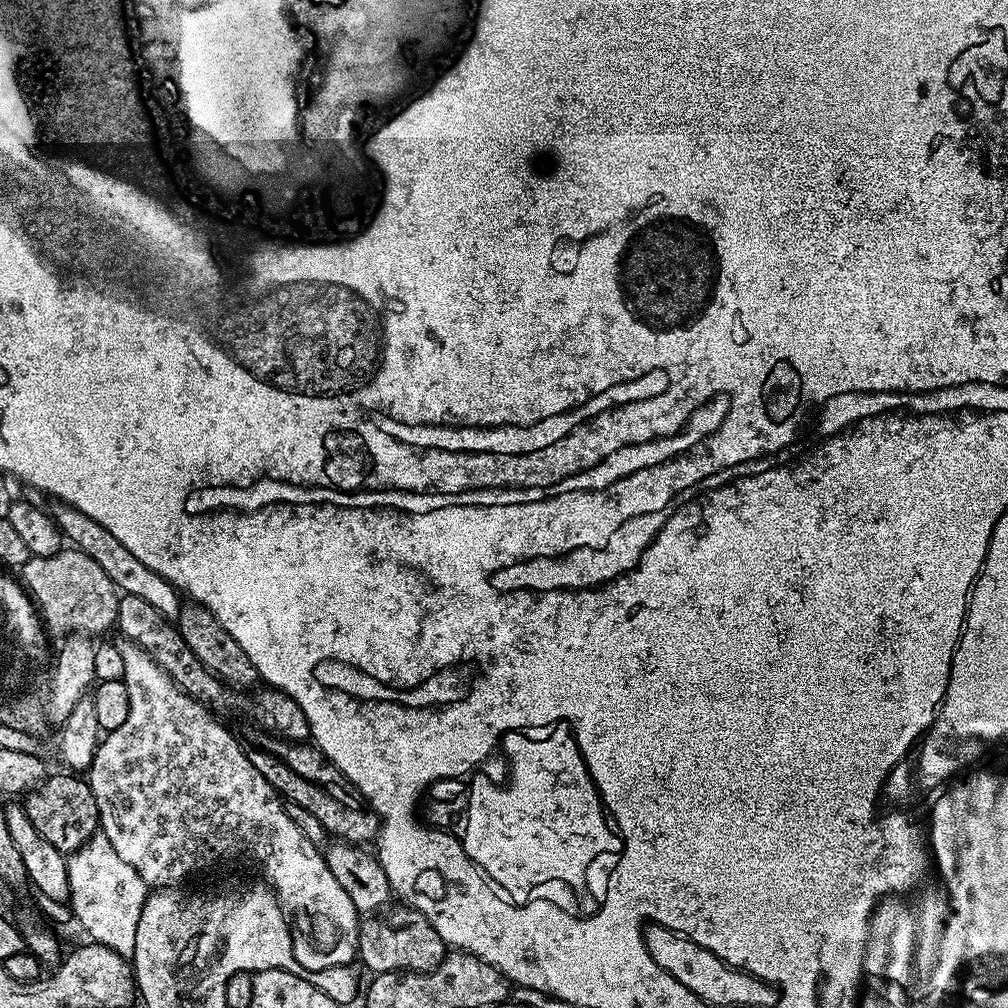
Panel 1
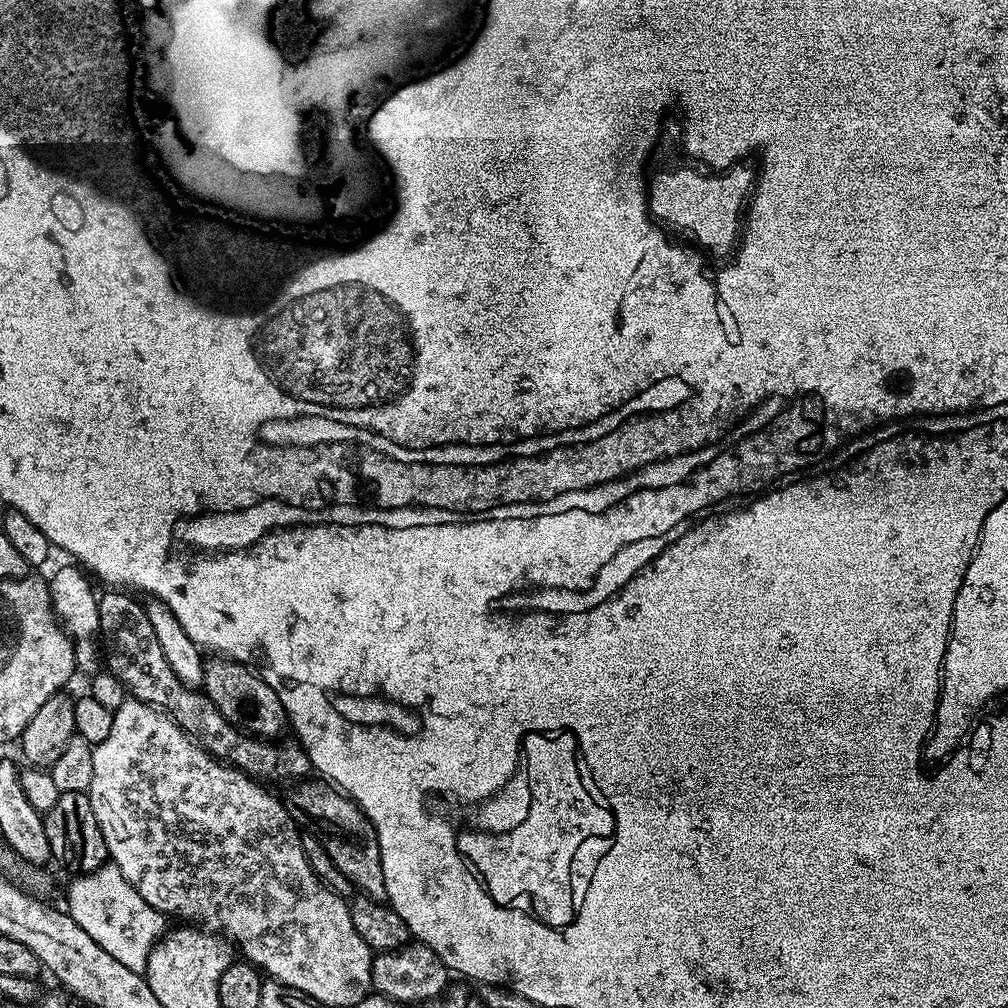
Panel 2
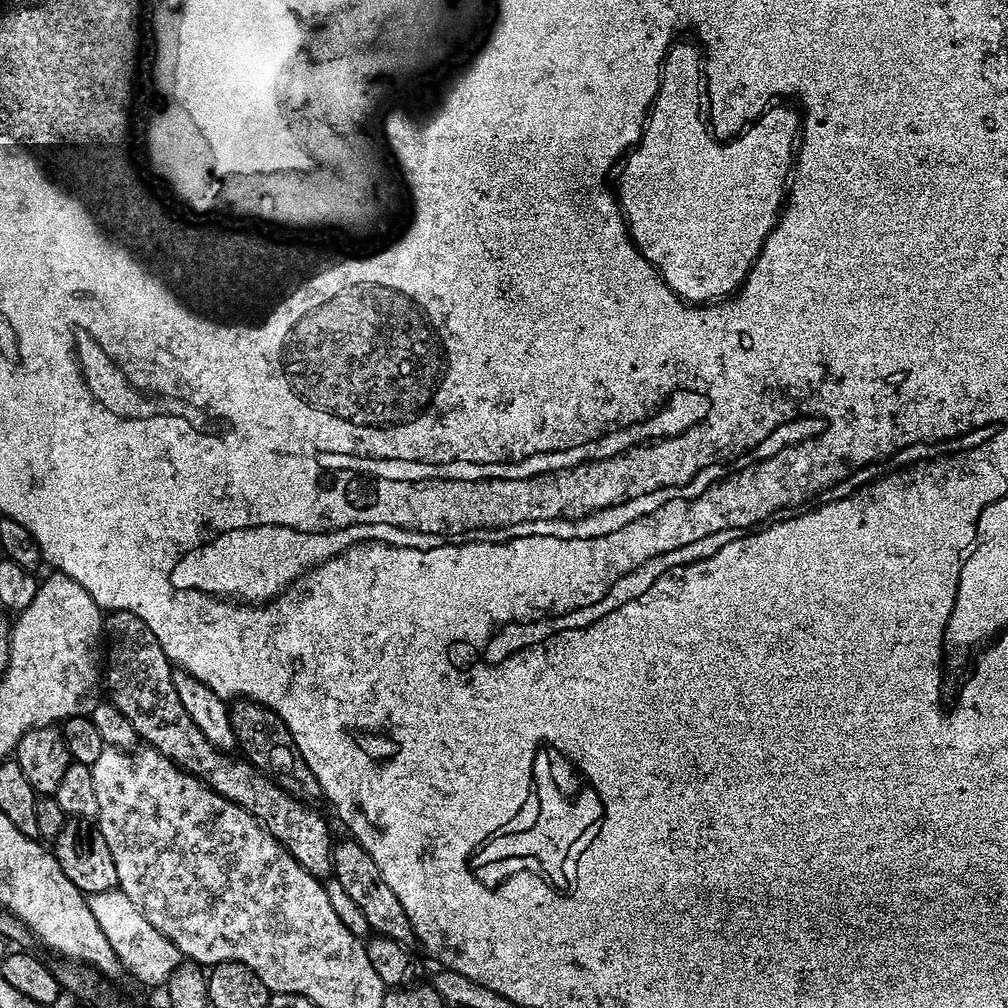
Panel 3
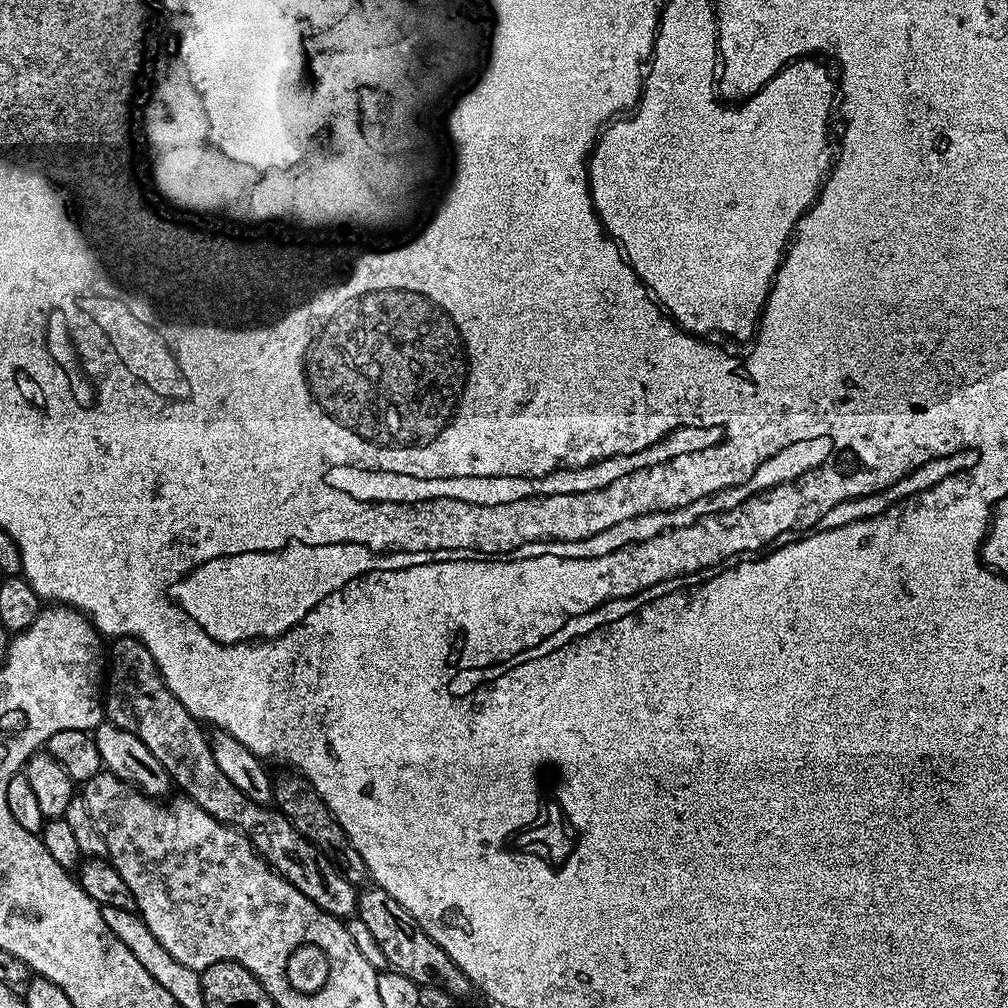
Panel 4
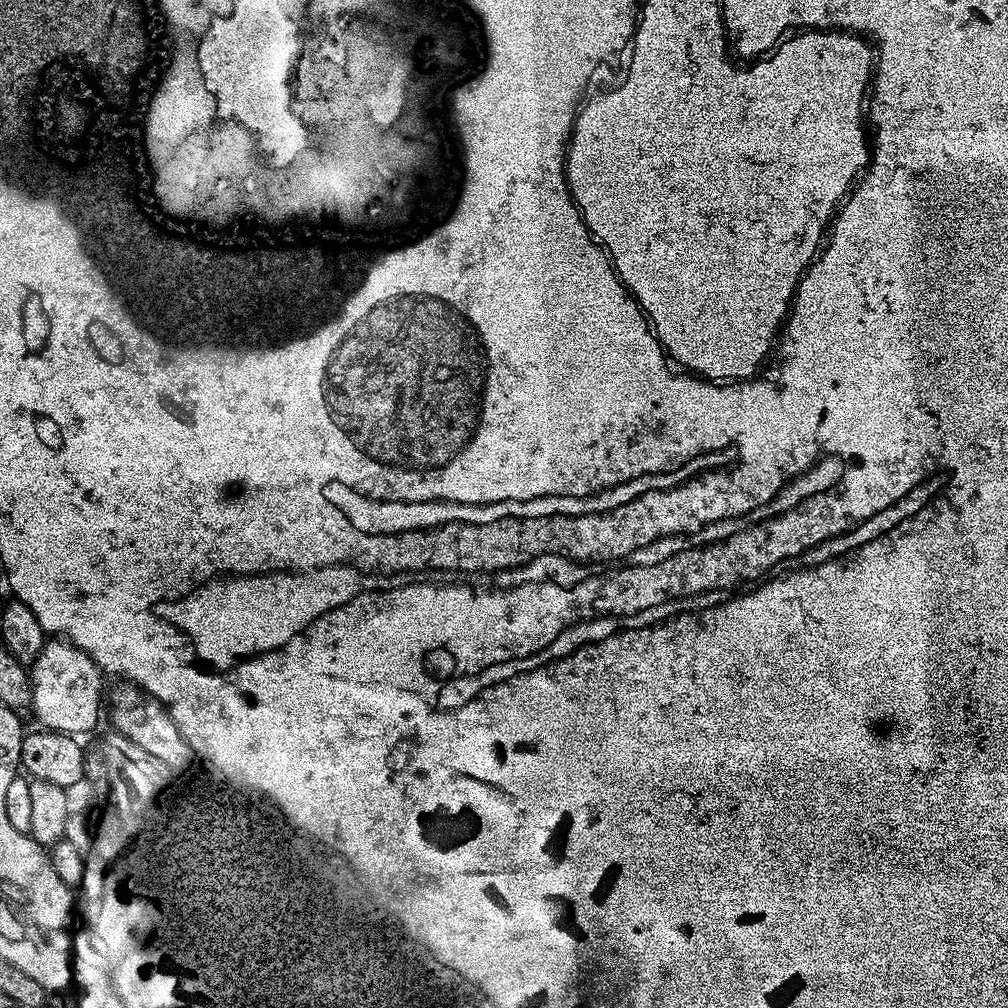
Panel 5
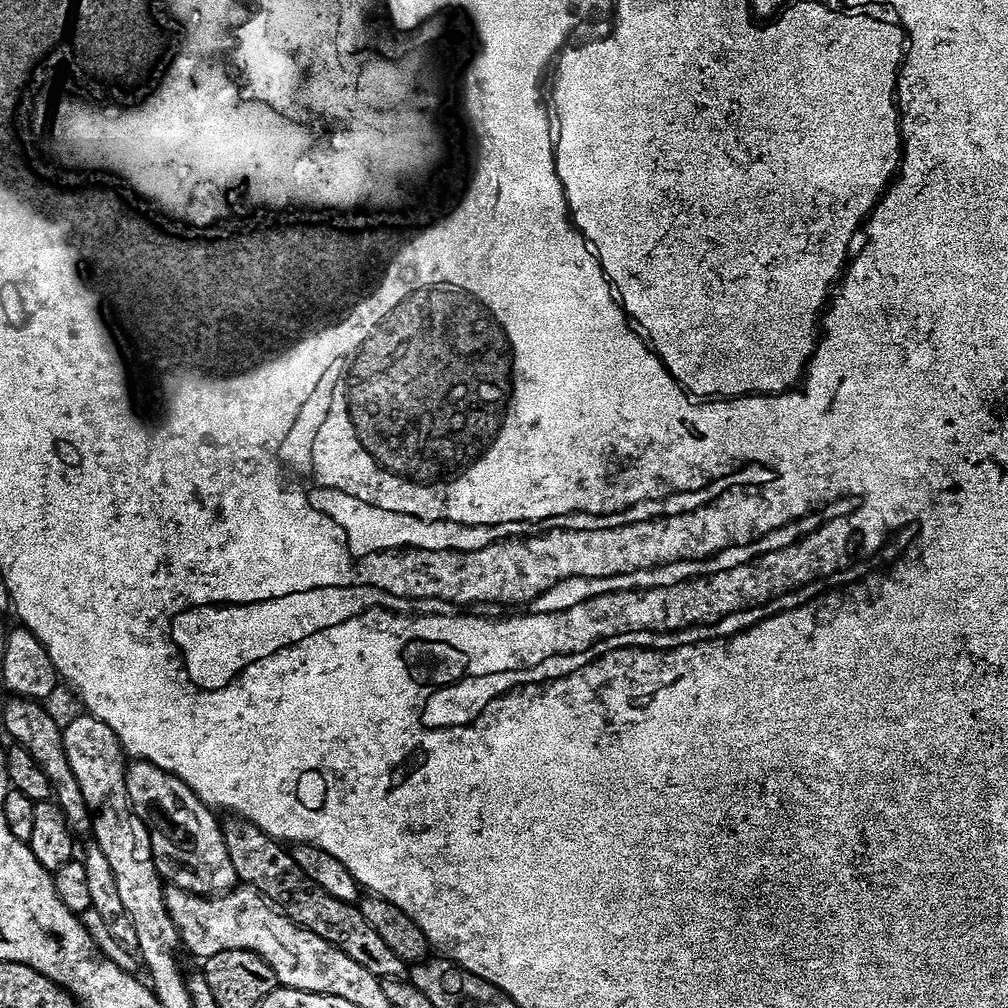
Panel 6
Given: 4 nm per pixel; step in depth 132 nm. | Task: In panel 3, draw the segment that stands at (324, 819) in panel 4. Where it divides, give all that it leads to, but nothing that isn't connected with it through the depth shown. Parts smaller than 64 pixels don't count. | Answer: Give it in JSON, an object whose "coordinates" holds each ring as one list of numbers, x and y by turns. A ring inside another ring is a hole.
{"coordinates":[[236,698,230,704,230,722,234,726,239,751,244,751,243,759,247,763,264,776,269,776,296,800,313,802,312,800,321,799,318,778,310,770,310,766,306,766,306,758,302,758,283,716,271,712,267,703]]}

